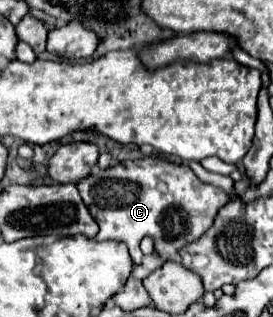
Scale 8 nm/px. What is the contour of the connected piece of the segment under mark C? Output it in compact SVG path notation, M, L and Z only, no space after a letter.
M153 155L125 159L109 169L95 167L89 177L79 181L77 187L83 203L99 223L99 233L95 239L123 241L135 264L142 261L139 245L145 235L155 239L157 253L163 261L167 261L189 241L201 237L211 227L219 207L229 199L219 187L199 181L187 163L177 165Z

